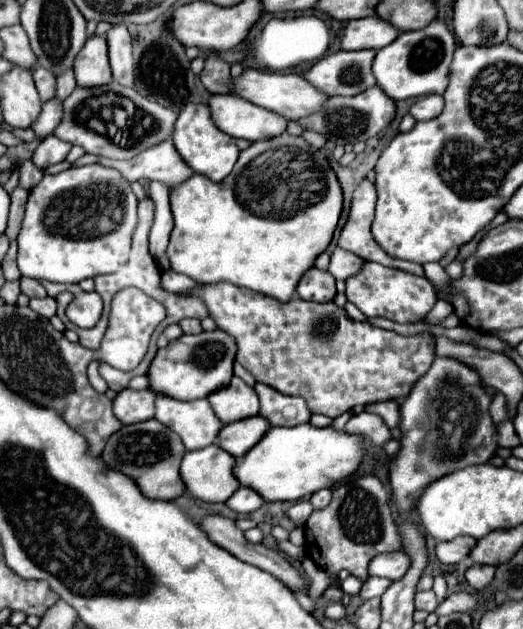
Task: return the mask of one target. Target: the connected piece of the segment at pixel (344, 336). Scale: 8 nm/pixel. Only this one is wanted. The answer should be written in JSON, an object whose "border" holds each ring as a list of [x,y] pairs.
{"border":[[[228,282],[206,284],[192,290],[190,294],[200,296],[206,302],[210,318],[218,324],[218,328],[236,340],[236,362],[240,362],[256,378],[256,382],[268,384],[286,396],[302,396],[312,414],[338,418],[358,404],[366,406],[374,402],[402,400],[410,392],[412,384],[424,374],[424,370],[428,370],[436,358],[436,338],[432,334],[400,336],[396,332],[376,328],[368,322],[356,322],[350,320],[348,314],[334,302],[316,304],[294,298],[282,304],[272,296],[264,296]]]}

